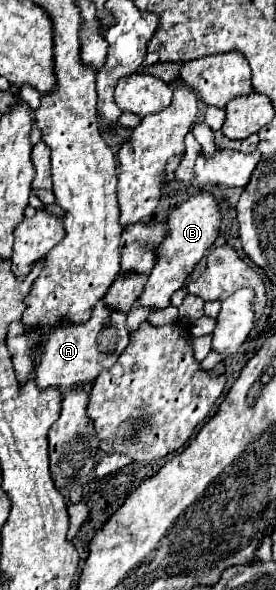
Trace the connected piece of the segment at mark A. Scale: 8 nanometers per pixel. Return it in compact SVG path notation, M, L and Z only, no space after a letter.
M99 299L91 311L91 317L85 323L61 321L61 325L53 325L53 329L49 329L47 333L41 365L37 367L37 385L41 389L55 385L61 389L61 393L65 393L73 385L93 383L97 373L101 369L109 369L129 343L125 319L125 311L111 309L103 299Z

